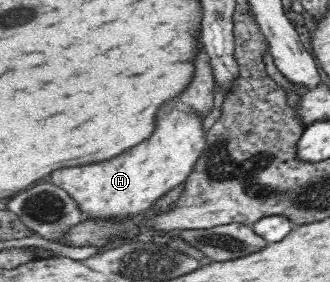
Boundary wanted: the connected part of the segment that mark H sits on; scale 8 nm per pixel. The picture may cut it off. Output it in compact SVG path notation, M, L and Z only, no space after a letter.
M176 101L166 103L158 111L154 135L131 147L116 159L106 163L92 163L86 167L60 167L50 175L50 181L66 190L85 219L121 220L145 215L152 203L193 172L193 167L205 146L203 119L194 111L184 111Z

